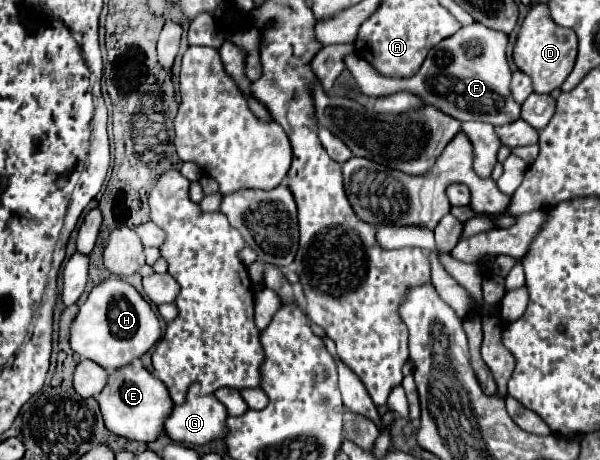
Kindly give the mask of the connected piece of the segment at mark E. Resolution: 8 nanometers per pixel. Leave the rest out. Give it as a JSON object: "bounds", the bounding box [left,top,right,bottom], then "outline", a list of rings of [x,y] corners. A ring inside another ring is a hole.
{"bounds":[98,366,174,442],"outline":[[[130,366],[110,374],[106,388],[98,396],[98,404],[106,428],[136,442],[154,442],[164,432],[164,420],[174,408],[168,388],[156,376],[148,370],[132,370]]]}

